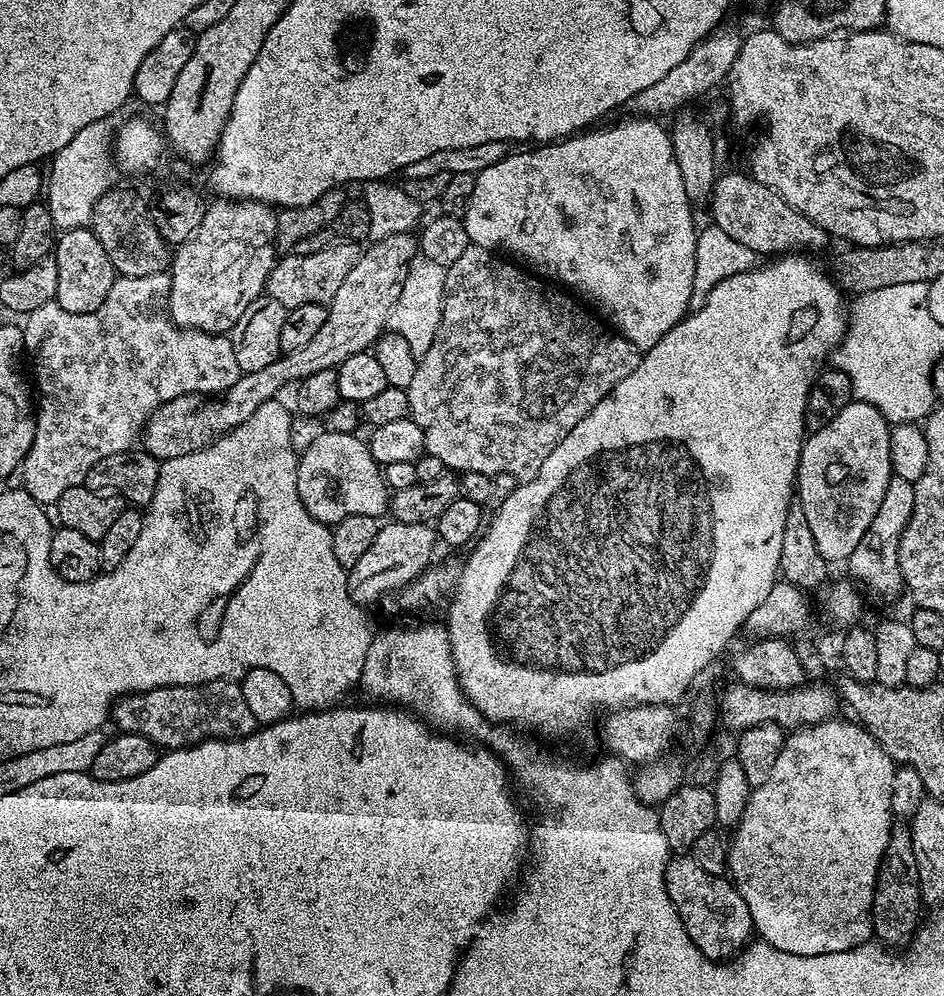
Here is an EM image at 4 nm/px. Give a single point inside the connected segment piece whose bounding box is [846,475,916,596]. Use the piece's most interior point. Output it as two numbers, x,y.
875,560

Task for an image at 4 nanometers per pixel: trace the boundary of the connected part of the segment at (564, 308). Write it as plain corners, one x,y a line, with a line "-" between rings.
469,243
462,256
446,268
444,305
438,334
434,334
430,350
419,357
413,381
406,389
410,419
422,426
427,455
442,458
445,469
456,474
477,472
493,478
513,476
513,481
516,482
534,479
538,470
542,470
542,462
550,458
550,450
554,450
554,446
558,446
558,442
562,442
562,438
566,438
566,434
570,434
570,430
574,430
574,426
578,426
578,422
582,422
582,418
586,418
586,414
590,414
590,410
594,410
594,406
598,406
598,402
602,402
602,398
606,398
606,394
610,394
610,390
614,390
614,386
618,386
618,382
622,382
622,378
626,378
626,374
630,374
634,366
640,364
641,353
630,341
597,319
587,307
579,308
575,302
577,303
567,291
529,274
519,263
497,254
493,249

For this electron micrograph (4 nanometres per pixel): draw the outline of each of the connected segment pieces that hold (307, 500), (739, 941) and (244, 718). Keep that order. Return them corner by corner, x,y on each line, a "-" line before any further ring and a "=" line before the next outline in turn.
324,430
321,433
309,442
296,465
298,500
313,516
311,519
325,526
335,526
346,515
346,510
383,517
383,512
385,515
390,508
390,489
384,482
381,465
376,463
367,443
350,432
=
676,854
664,868
664,881
668,902
678,910
694,946
708,960
731,961
753,939
750,910
731,879
706,874
691,854
=
215,680
214,682
206,682
205,684
187,684
186,686
166,686
165,688
151,688
145,692
131,692
129,696
121,696
115,701
110,708
110,716
116,720
117,729
120,732
137,732
146,738
150,738
150,742
156,744
160,750
175,750
178,748
192,748
196,744
201,744
207,740
241,740
244,736
250,736
256,731
258,725
254,718
254,713
250,711
250,705
247,704
245,696
242,694
239,683
236,680

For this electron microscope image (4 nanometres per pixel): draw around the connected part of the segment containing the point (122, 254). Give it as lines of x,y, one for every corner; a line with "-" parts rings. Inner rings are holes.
112,186
102,194
94,206
90,225
93,234
102,242
102,250
120,276
146,278
146,274
168,272
172,266
173,249
162,238
152,217
152,208
136,192

